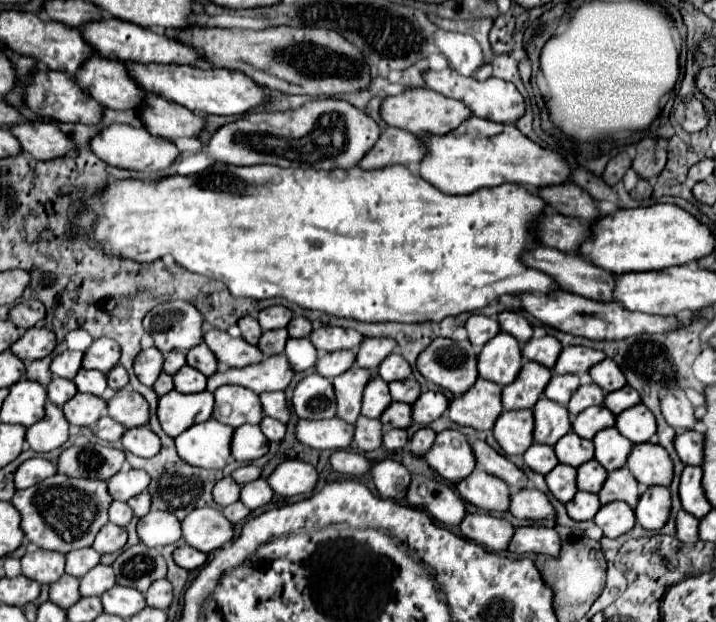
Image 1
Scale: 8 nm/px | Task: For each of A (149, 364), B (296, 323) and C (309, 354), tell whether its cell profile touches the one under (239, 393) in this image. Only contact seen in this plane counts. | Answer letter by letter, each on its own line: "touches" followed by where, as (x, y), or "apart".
A: apart
B: apart
C: apart

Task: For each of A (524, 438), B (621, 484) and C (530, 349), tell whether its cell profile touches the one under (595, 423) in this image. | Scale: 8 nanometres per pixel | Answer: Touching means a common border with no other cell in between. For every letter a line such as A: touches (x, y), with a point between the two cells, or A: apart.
A: apart
B: apart
C: apart

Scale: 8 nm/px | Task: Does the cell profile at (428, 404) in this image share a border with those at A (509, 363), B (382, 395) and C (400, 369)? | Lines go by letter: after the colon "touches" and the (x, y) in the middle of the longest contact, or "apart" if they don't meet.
A: apart
B: apart
C: apart

